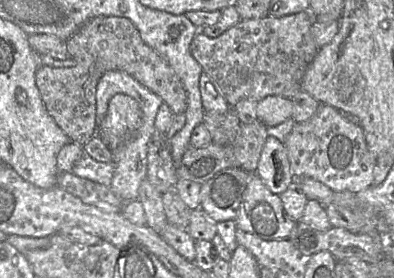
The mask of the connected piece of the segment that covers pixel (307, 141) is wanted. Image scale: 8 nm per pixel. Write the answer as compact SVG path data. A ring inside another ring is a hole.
M321 103L311 118L296 122L283 144L295 177L310 177L334 191L352 193L373 185L377 157L368 148L362 128L330 105Z

